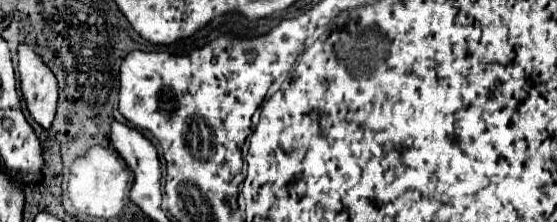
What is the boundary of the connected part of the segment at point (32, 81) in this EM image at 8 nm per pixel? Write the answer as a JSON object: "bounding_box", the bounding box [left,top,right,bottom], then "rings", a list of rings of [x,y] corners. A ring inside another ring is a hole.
{"bounding_box":[19,45,57,131],"rings":[[[27,45],[19,47],[19,79],[27,111],[49,131],[57,107],[57,79],[41,57]]]}

